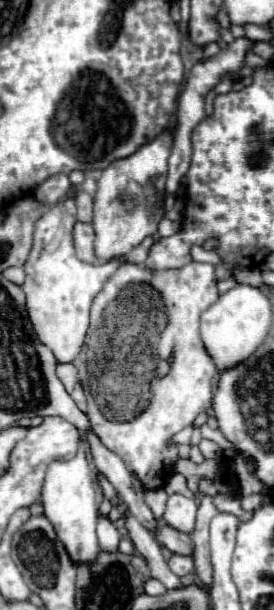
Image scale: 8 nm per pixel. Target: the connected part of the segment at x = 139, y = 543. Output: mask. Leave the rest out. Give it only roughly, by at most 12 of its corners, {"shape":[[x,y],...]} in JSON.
{"shape":[[129,511],[125,529],[147,559],[151,577],[167,589],[183,589],[185,581],[169,571],[155,537]]}

